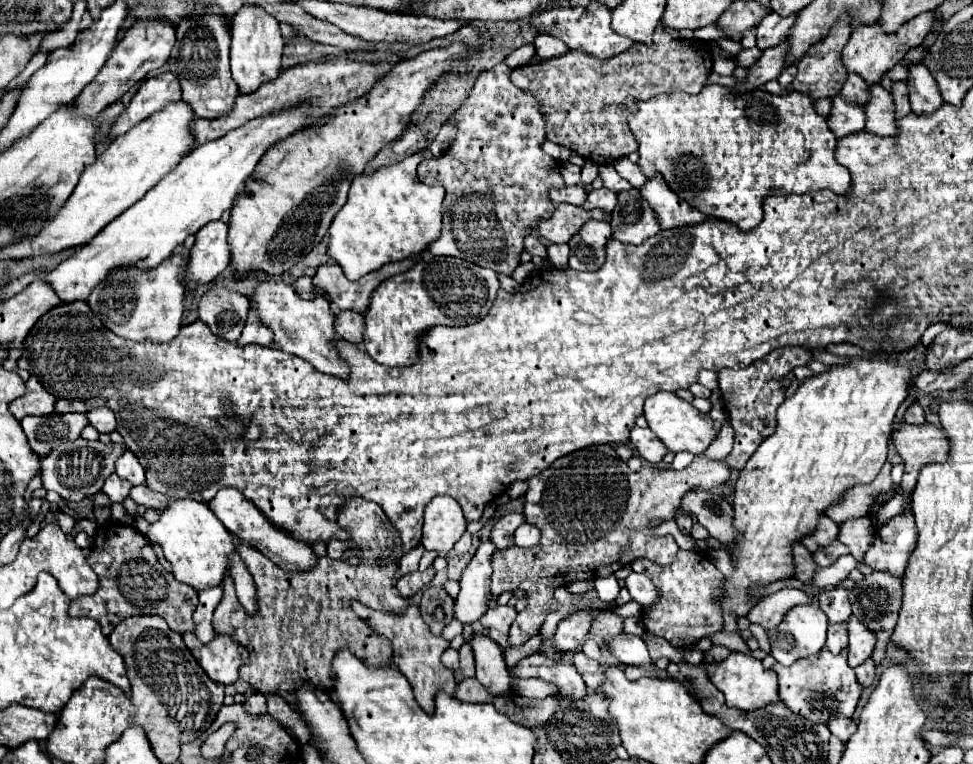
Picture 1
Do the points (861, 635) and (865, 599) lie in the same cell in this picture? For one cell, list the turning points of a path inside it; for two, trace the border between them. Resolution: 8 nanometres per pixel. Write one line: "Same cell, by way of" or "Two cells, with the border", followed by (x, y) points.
Two cells, with the border (852, 614), (861, 619), (862, 623), (866, 624), (866, 627), (869, 627), (876, 633), (877, 643), (871, 658)

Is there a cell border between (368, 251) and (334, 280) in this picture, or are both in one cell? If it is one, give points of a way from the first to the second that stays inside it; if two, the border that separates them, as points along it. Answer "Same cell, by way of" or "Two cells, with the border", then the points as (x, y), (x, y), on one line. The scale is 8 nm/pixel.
Two cells, with the border (334, 263), (342, 268), (343, 274), (350, 281), (359, 281), (364, 275), (376, 271), (376, 269), (386, 265), (386, 263), (418, 257)

